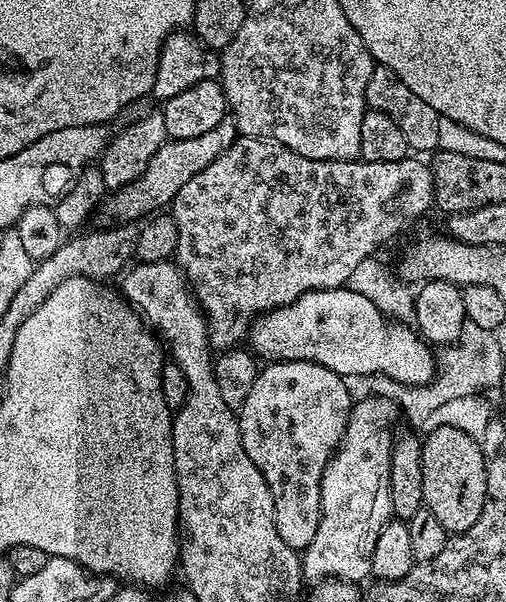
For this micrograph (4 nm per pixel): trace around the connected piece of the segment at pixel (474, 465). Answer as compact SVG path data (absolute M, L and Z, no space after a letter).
M452 425L434 426L428 437L422 438L421 451L421 487L423 488L423 503L426 509L437 515L437 523L445 527L448 534L464 533L481 515L481 507L485 507L487 488L485 487L485 459L483 458L482 444L476 438L469 436Z

